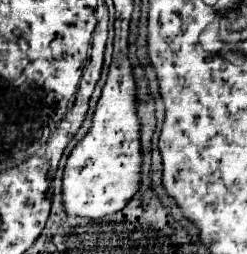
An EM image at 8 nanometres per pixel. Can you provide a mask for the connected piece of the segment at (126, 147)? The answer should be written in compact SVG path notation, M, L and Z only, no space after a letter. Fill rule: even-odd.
M112 63L110 71L108 71L108 81L102 89L100 101L92 115L92 125L90 125L88 133L84 135L84 139L68 155L68 161L66 161L66 167L62 173L62 205L68 215L100 219L100 217L120 211L130 201L130 197L136 193L138 183L140 183L138 173L140 173L142 157L140 157L140 141L138 141L140 123L136 117L134 97L136 97L136 85L132 79L130 63Z

